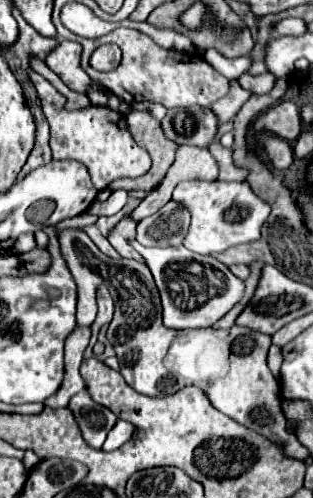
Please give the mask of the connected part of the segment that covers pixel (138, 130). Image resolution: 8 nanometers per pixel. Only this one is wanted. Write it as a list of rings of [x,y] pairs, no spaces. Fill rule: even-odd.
[[[133,111],[127,115],[127,125],[129,131],[139,147],[143,147],[147,153],[151,153],[151,169],[139,179],[117,179],[113,185],[109,185],[113,191],[115,189],[141,189],[141,191],[153,191],[165,177],[167,169],[175,161],[177,153],[177,143],[167,139],[165,133],[161,131],[161,123],[149,113],[149,111]]]

